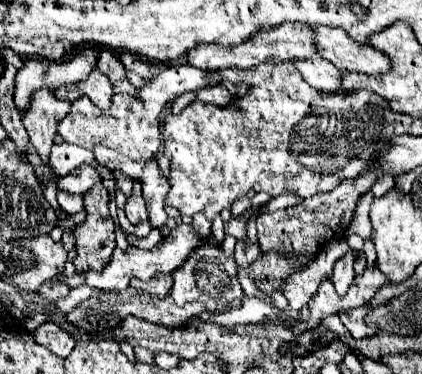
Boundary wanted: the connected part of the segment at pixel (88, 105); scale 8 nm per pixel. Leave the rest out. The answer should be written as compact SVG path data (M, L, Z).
M169 64L161 74L149 80L143 88L137 88L137 96L129 94L113 94L111 106L107 110L97 108L89 98L81 96L71 104L71 112L59 122L59 134L69 144L77 144L87 150L95 150L97 146L105 146L125 154L131 160L151 160L157 154L161 144L161 112L167 102L181 96L183 92L199 90L211 82L211 76L205 70L197 70L189 64Z

